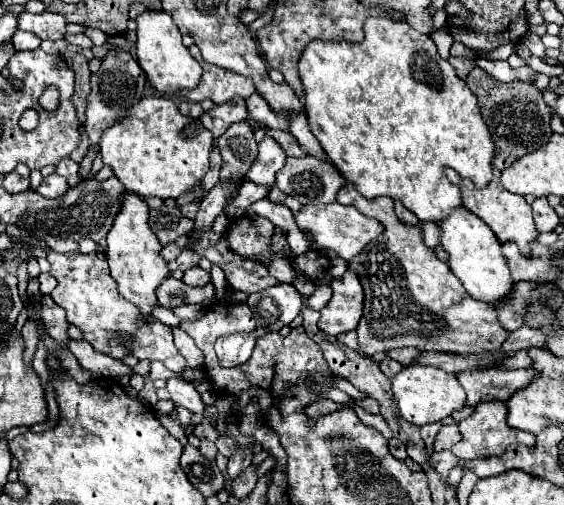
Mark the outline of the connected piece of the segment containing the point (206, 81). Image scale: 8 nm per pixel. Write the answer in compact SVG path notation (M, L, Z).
M193 44L189 51L191 55L202 65L204 73L200 79L200 85L194 89L182 89L182 97L186 97L188 101L204 101L204 99L212 99L216 105L230 101L232 97L242 97L246 99L248 95L252 95L254 83L250 77L242 77L238 73L232 73L228 69L220 69L216 65L208 65L204 63L200 49Z

